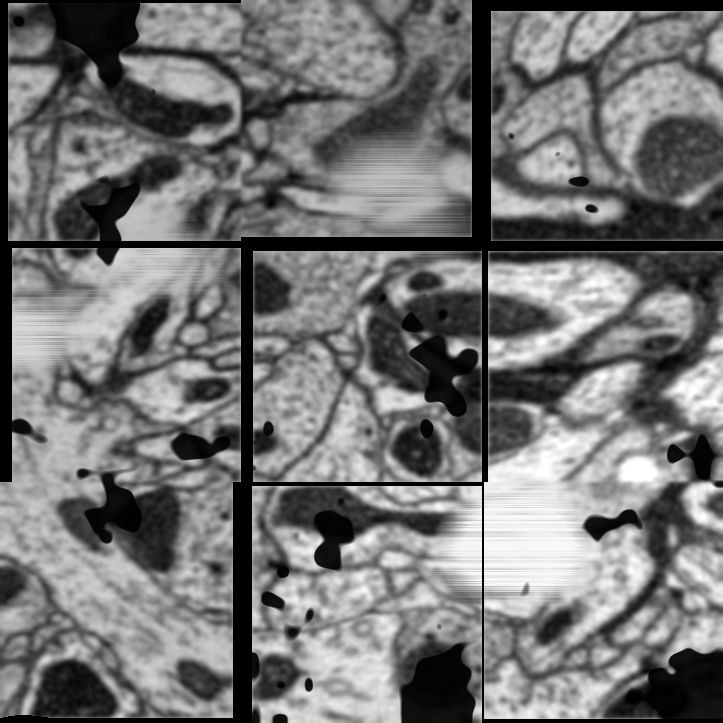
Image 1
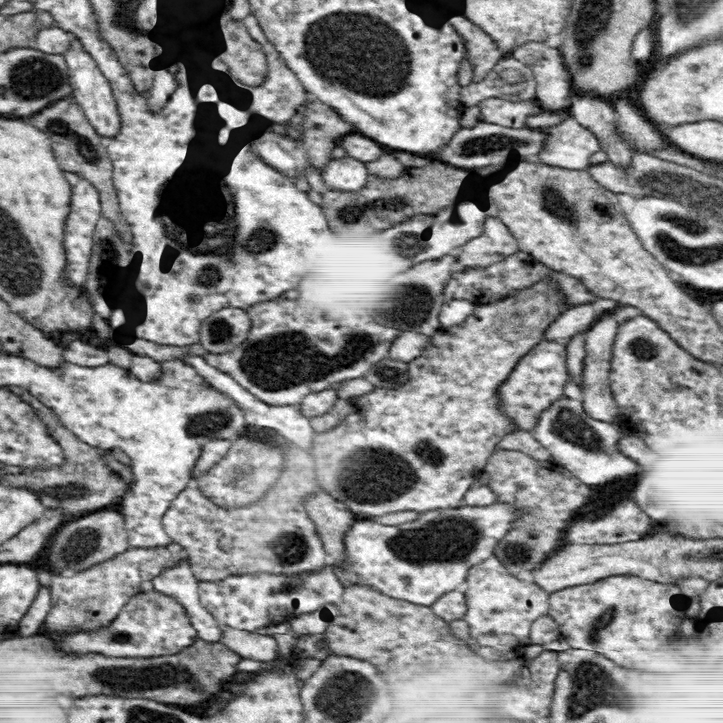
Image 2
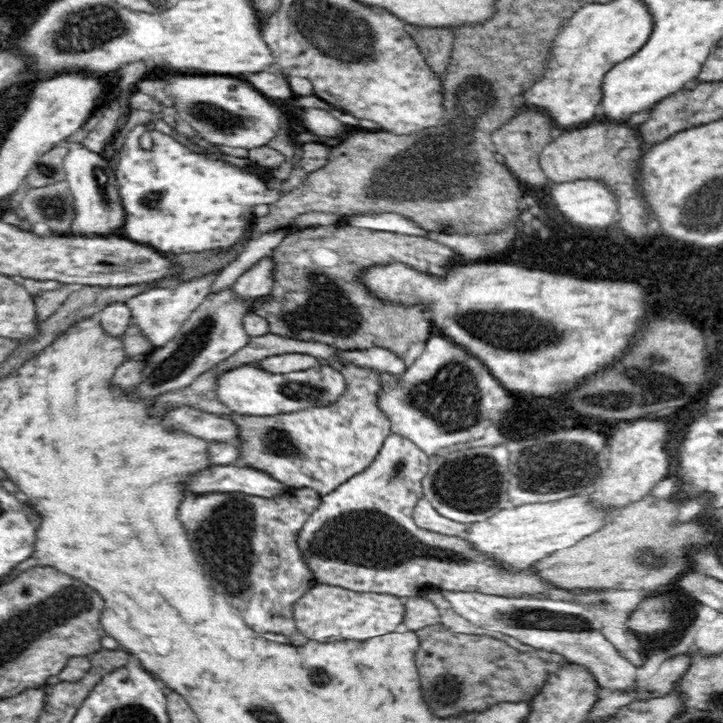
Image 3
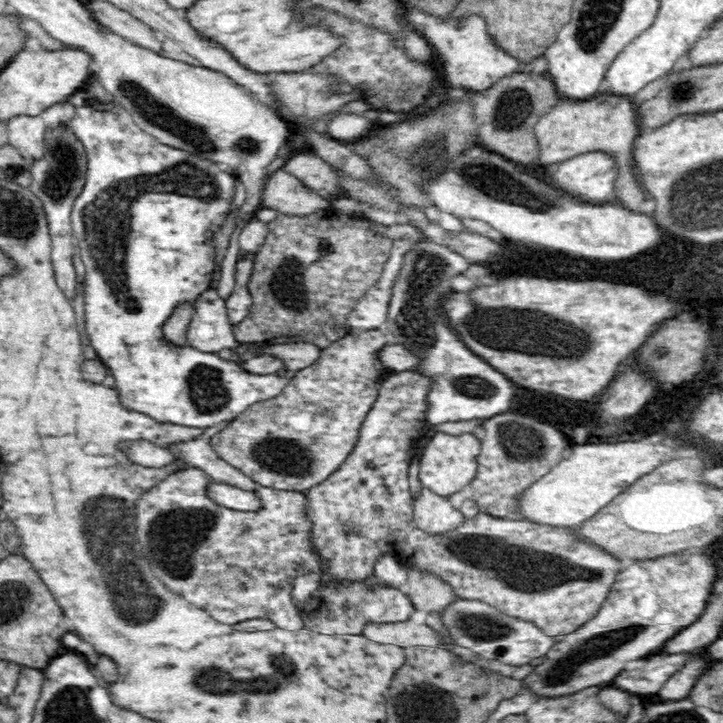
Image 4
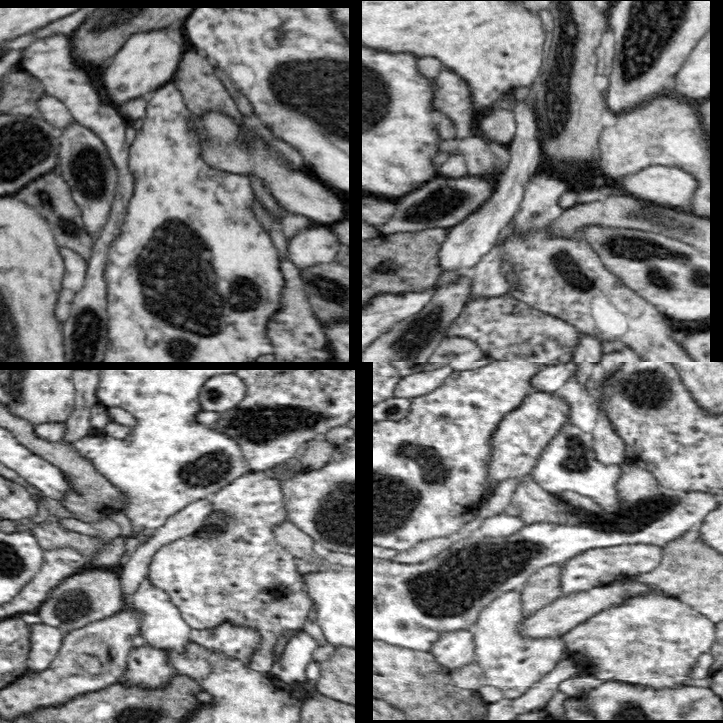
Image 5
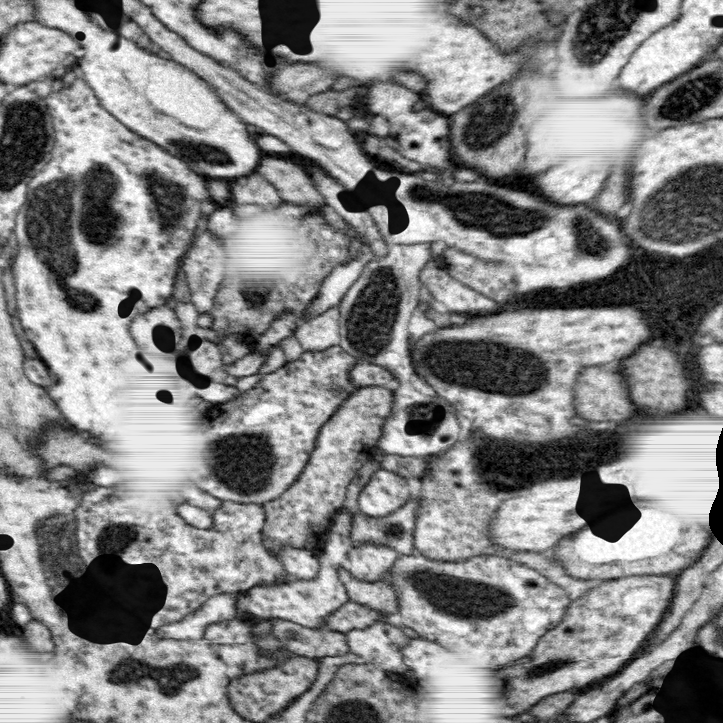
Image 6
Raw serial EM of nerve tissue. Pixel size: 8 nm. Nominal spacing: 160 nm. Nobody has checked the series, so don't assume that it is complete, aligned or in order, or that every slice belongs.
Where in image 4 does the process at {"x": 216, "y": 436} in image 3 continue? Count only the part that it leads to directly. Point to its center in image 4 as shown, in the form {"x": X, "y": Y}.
{"x": 199, "y": 453}

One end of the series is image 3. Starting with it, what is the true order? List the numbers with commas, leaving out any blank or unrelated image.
3, 1, 4, 6, 5, 2

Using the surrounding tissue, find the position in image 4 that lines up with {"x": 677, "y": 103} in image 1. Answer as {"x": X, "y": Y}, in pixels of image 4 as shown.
{"x": 713, "y": 163}

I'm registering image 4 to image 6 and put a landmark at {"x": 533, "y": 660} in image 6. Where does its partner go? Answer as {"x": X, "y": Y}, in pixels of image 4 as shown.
{"x": 607, "y": 624}

